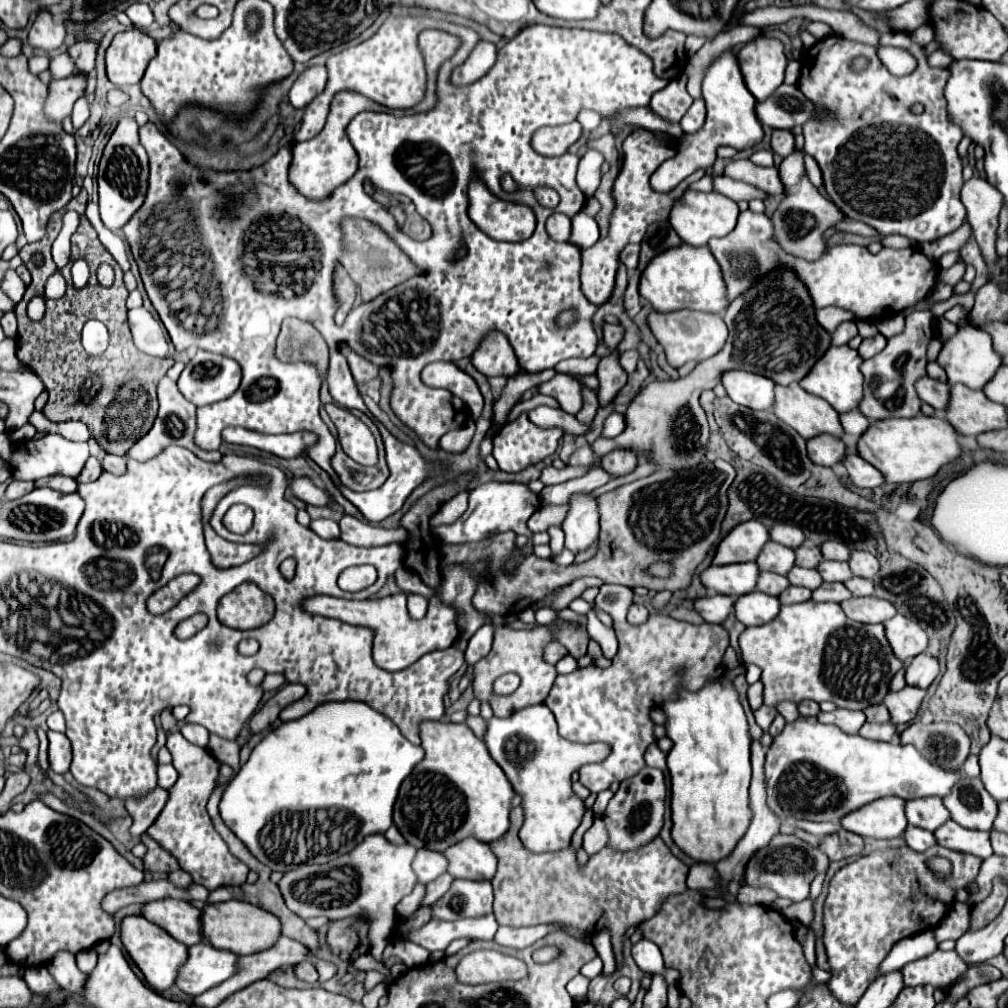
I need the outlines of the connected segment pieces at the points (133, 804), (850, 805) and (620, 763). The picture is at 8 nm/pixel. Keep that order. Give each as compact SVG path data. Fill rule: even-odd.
M158 787L154 793L148 793L140 801L126 801L126 811L132 817L130 833L134 837L140 837L142 833L146 833L146 829L156 821L156 817L164 809L166 801L168 801L168 791L162 787Z
M798 717L794 723L786 723L784 731L780 735L774 737L768 753L766 753L766 765L764 765L764 771L766 771L766 793L768 793L768 807L780 817L780 819L808 819L808 821L840 821L844 815L876 801L876 799L882 799L882 797L890 797L890 795L896 795L896 797L902 797L906 801L910 799L922 799L922 797L948 797L952 793L952 787L964 777L960 771L956 769L942 769L940 765L934 765L930 761L926 761L926 757L922 757L922 753L914 747L914 745L902 745L902 743L880 743L880 741L870 741L870 739L864 739L860 735L846 735L842 733L836 725L824 725L820 723L816 717Z
M614 584L600 587L594 605L614 619L614 631L620 643L618 653L608 669L590 665L570 675L560 675L544 701L556 717L562 737L578 743L602 741L610 745L610 755L604 761L580 767L580 783L592 793L608 789L616 777L632 777L646 765L644 751L656 741L648 711L672 699L678 685L694 691L700 689L706 679L720 675L720 659L728 647L728 633L722 625L702 623L702 627L696 627L664 613L650 615L642 625L630 625L626 613L632 603L632 589ZM678 669L684 669L684 675L676 675Z

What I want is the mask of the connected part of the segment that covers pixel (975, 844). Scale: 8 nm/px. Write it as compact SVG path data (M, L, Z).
M948 821L946 825L942 825L942 829L936 829L934 835L938 837L938 845L942 845L946 849L970 853L980 859L986 859L992 855L988 831L972 831L972 829L960 827L954 821Z

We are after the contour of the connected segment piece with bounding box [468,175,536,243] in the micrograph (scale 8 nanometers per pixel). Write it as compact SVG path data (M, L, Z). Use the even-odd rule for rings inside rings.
M474 175L470 179L468 185L468 199L470 199L470 207L468 207L468 215L474 221L474 225L484 231L488 237L496 239L496 241L526 241L534 229L536 229L536 215L534 211L524 205L524 203L512 203L512 201L502 201L500 197L496 197L494 193L490 193L490 189L480 181L478 175Z

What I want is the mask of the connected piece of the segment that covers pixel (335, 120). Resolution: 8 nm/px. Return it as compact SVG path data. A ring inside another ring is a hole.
M342 91L332 100L330 115L328 115L328 121L326 121L324 129L314 139L294 143L292 165L290 165L290 171L288 171L288 179L304 197L314 199L314 201L322 201L322 199L330 197L336 187L340 187L342 183L346 183L348 179L352 179L356 175L358 155L347 137L346 125L350 123L350 119L354 115L358 115L362 111L368 111L368 109L376 109L376 113L394 115L394 109L378 105L376 101L372 101L372 99L368 99L360 93Z

